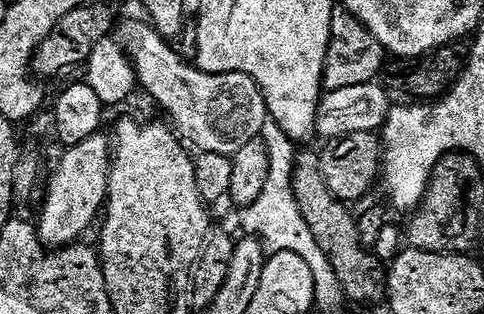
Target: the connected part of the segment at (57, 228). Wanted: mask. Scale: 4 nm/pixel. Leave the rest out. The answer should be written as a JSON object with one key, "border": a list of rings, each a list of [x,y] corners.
{"border":[[[97,132],[67,147],[46,188],[38,232],[50,248],[73,245],[92,224],[107,203],[109,170],[112,169],[112,142]]]}

